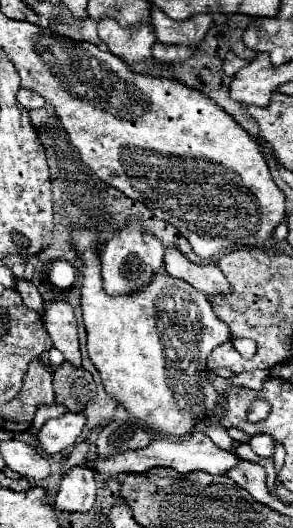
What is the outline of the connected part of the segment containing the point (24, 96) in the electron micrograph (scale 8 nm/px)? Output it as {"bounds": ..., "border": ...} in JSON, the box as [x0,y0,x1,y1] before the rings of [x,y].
{"bounds":[17,87,45,111],"border":[[[21,87],[19,93],[17,93],[17,101],[19,101],[19,105],[23,105],[27,111],[45,107],[45,99],[43,99],[43,97],[39,97],[39,95],[35,95],[35,91],[27,91],[27,89],[23,89],[23,87]]]}

